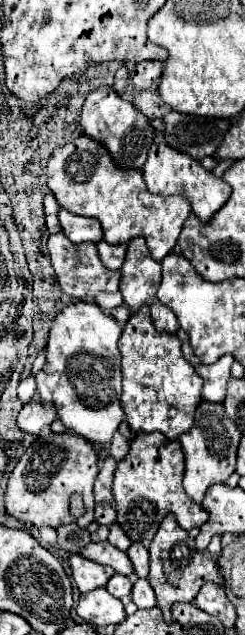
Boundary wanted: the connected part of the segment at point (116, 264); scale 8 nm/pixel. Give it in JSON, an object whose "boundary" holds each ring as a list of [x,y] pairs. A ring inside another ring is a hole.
{"boundary":[[[99,241],[97,249],[99,249],[99,259],[107,269],[111,269],[111,271],[121,269],[121,265],[125,261],[125,247],[123,245],[107,245],[105,241]]]}

